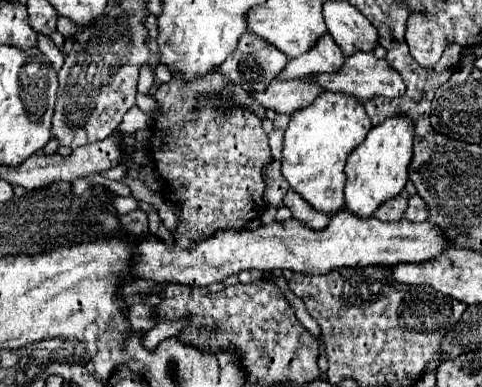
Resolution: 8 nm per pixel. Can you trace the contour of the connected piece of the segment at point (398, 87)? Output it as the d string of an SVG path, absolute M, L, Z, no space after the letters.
M355 51L353 55L345 57L341 69L333 71L333 73L313 73L313 75L309 75L309 79L319 83L327 91L353 93L361 101L367 101L367 99L371 99L375 95L383 95L383 97L393 99L393 97L399 97L401 93L405 93L405 83L397 75L397 71L393 71L383 59L375 59L375 55L365 53L365 51Z

